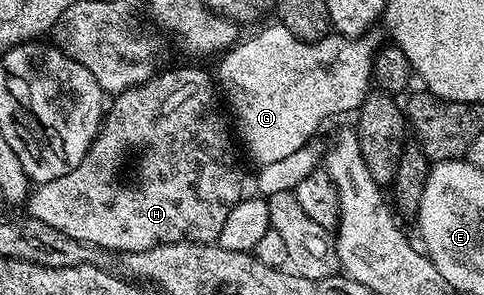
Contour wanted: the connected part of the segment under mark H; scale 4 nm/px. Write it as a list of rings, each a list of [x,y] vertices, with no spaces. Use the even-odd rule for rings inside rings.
[[[197,67],[161,69],[147,81],[115,96],[81,164],[71,169],[71,173],[55,177],[55,181],[36,184],[27,200],[27,215],[107,253],[146,251],[168,243],[211,243],[223,229],[227,213],[243,197],[241,163],[236,150],[235,135],[223,110],[214,76]],[[133,149],[145,151],[137,163],[137,180],[120,183],[117,170]]]

